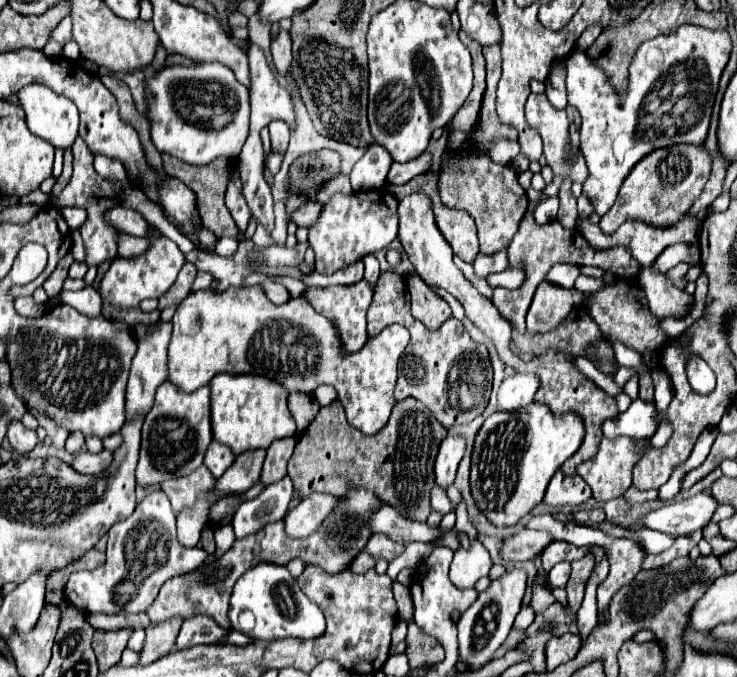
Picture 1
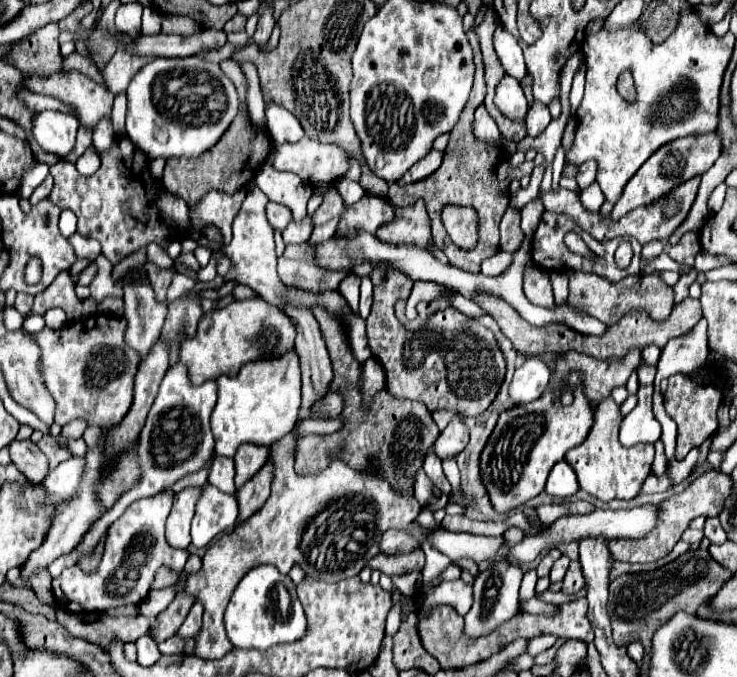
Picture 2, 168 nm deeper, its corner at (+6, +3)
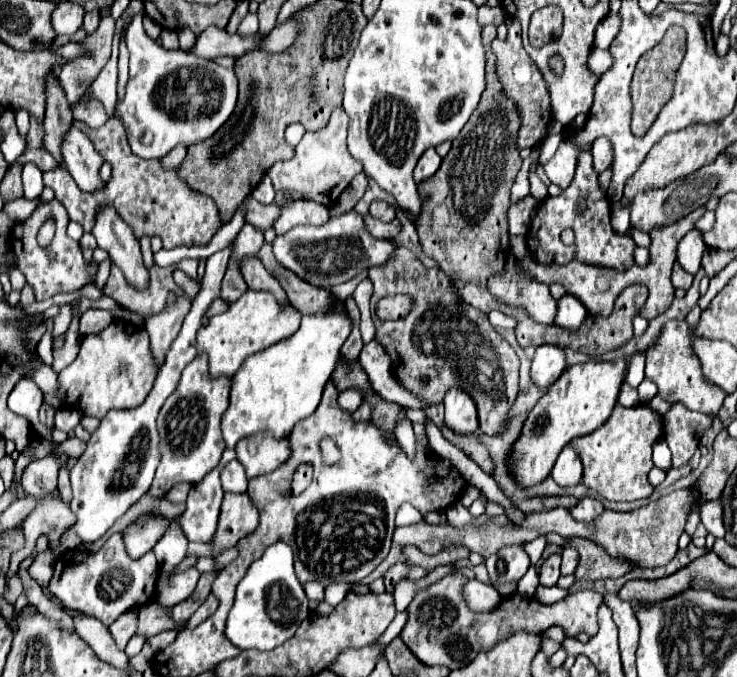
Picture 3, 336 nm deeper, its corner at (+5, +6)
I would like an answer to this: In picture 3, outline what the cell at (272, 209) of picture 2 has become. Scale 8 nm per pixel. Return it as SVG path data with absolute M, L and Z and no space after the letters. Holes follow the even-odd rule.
M255 198L247 200L247 216L245 222L251 222L253 226L265 230L271 228L275 224L275 220L279 218L281 208L277 208L277 204L259 204Z

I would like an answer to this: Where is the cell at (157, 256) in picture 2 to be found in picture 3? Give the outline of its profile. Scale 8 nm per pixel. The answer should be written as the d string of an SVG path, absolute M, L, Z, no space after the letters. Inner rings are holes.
M176 270L173 273L174 281L184 291L184 293L191 299L194 299L200 290L200 283L197 280L192 280L183 271Z

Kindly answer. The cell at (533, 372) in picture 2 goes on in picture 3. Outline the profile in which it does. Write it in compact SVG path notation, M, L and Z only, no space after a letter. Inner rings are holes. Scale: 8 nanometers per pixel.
M539 346L535 350L533 362L531 362L531 382L533 386L547 390L565 370L565 354L557 346Z

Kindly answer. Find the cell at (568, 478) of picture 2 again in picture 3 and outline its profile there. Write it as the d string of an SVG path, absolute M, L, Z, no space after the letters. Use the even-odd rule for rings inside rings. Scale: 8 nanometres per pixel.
M565 446L551 470L551 478L561 486L561 488L567 488L567 486L577 486L581 482L581 460L579 456L569 448Z

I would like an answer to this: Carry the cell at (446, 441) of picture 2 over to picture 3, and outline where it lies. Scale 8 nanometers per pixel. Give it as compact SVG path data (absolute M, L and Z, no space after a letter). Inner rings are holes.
M451 388L443 400L445 404L445 424L453 432L473 434L479 428L475 402L461 392L459 388Z

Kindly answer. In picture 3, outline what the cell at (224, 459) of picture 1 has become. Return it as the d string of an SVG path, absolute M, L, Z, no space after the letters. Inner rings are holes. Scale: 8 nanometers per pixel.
M231 460L221 470L221 486L225 492L245 492L247 490L247 476L243 466L237 460Z

